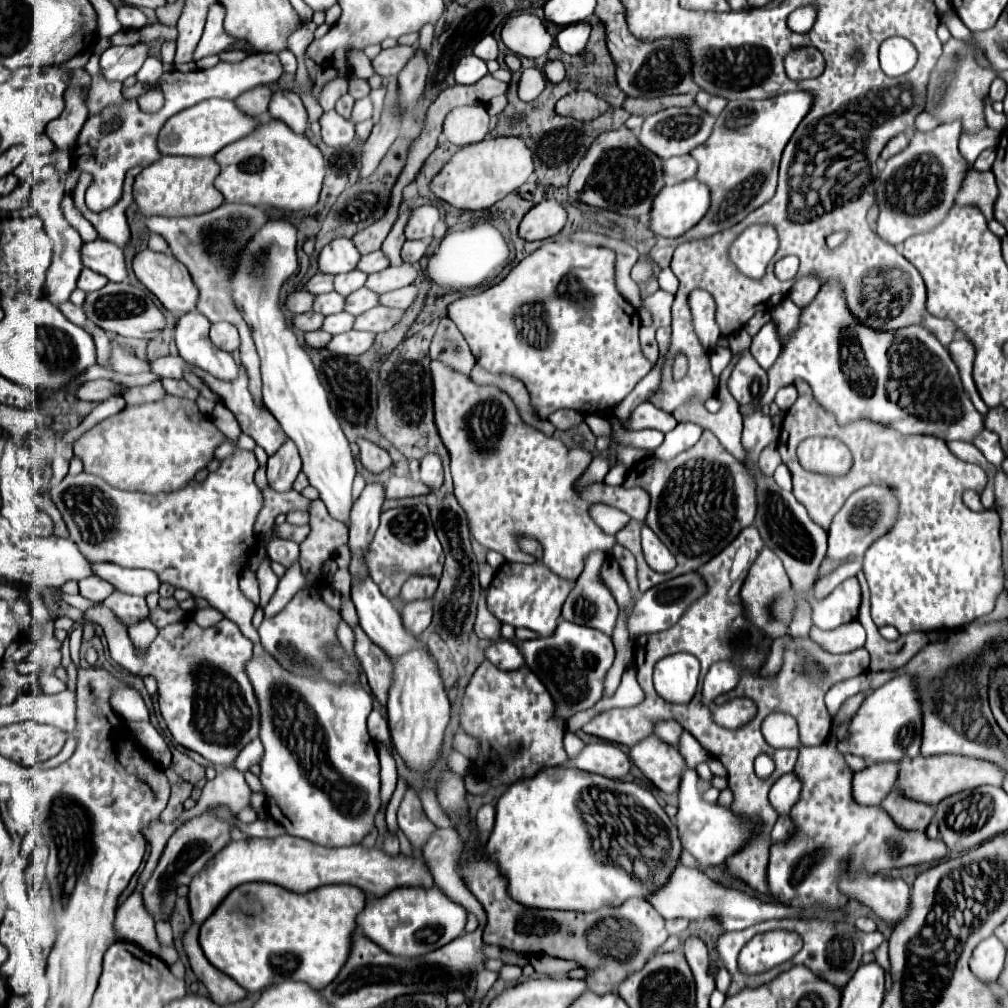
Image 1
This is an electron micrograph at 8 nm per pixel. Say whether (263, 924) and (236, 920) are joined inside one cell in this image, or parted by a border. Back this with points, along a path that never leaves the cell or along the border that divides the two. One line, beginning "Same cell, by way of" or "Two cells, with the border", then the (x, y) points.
Same cell, by way of (249, 920)

